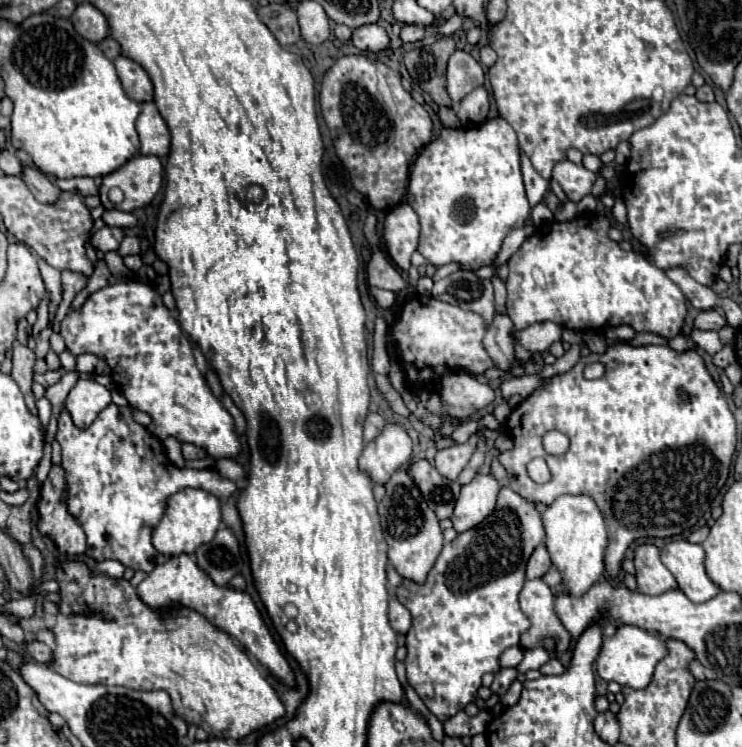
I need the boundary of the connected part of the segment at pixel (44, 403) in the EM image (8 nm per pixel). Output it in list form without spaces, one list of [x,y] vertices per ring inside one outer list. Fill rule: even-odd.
[[[46,396],[38,398],[36,400],[36,408],[38,408],[38,418],[40,418],[42,426],[48,426],[48,420],[52,416],[52,404],[50,404],[50,400]]]

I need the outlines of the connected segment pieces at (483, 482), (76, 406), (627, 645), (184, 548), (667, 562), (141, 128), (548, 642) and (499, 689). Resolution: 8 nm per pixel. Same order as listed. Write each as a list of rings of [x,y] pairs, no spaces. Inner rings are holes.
[[[476,474],[474,480],[462,486],[460,498],[456,500],[454,512],[450,516],[456,532],[466,532],[478,526],[496,504],[500,484],[490,474]]]
[[[80,378],[66,398],[66,410],[78,428],[86,428],[110,402],[110,392],[104,386],[94,380]]]
[[[618,626],[616,634],[610,638],[604,638],[602,650],[598,654],[596,660],[596,670],[600,674],[600,678],[604,678],[606,682],[614,680],[622,686],[630,686],[634,690],[642,690],[650,684],[650,678],[654,674],[656,664],[666,656],[668,648],[664,644],[664,640],[656,634],[650,634],[638,626]]]
[[[186,488],[170,496],[168,510],[160,520],[160,524],[154,528],[152,544],[166,558],[180,554],[194,554],[200,544],[208,544],[208,540],[216,536],[218,524],[220,524],[220,502],[206,490]]]
[[[672,540],[660,550],[662,564],[674,574],[678,588],[692,602],[706,602],[720,590],[704,572],[704,548],[688,540]]]
[[[154,102],[142,104],[142,112],[136,120],[136,132],[140,136],[142,154],[154,154],[162,158],[170,152],[170,130]]]
[[[526,580],[520,592],[520,608],[530,618],[532,628],[520,636],[524,648],[546,648],[552,654],[564,654],[570,648],[570,632],[554,612],[554,594],[542,580]]]
[[[502,668],[502,670],[494,676],[494,682],[492,682],[490,690],[492,690],[494,694],[502,696],[502,694],[510,688],[510,684],[516,680],[516,676],[518,676],[516,668]]]

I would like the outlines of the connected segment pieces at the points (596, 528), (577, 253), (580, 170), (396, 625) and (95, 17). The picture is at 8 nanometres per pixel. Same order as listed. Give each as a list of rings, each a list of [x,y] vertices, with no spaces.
[[[588,494],[560,496],[546,508],[542,522],[546,528],[546,548],[550,552],[552,564],[560,570],[568,592],[574,596],[588,592],[588,588],[592,588],[592,584],[604,576],[604,552],[608,546],[604,516],[594,498]]]
[[[578,216],[570,222],[542,224],[524,240],[508,262],[510,274],[506,280],[506,310],[516,330],[524,330],[542,320],[558,320],[562,328],[570,330],[606,330],[626,324],[636,332],[654,332],[668,340],[680,334],[686,318],[686,296],[658,266],[650,264],[640,254],[622,250],[618,242],[610,240],[610,228],[608,216]]]
[[[562,160],[554,166],[552,178],[562,186],[568,200],[578,202],[578,200],[582,200],[584,196],[590,194],[592,184],[596,180],[596,174],[588,172],[584,166],[572,164],[570,160]]]
[[[396,596],[390,598],[390,624],[396,632],[402,634],[406,634],[410,628],[410,612],[404,608],[404,604],[400,604],[400,600],[396,600]]]
[[[84,2],[76,8],[76,12],[72,14],[72,24],[76,32],[80,32],[80,36],[84,36],[86,40],[94,44],[110,36],[110,26],[108,26],[106,16],[90,2]]]

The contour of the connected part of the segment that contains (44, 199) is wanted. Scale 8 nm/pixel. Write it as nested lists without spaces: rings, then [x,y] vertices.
[[[24,168],[22,180],[28,184],[34,198],[42,204],[56,204],[60,198],[60,188],[56,188],[38,168]]]

